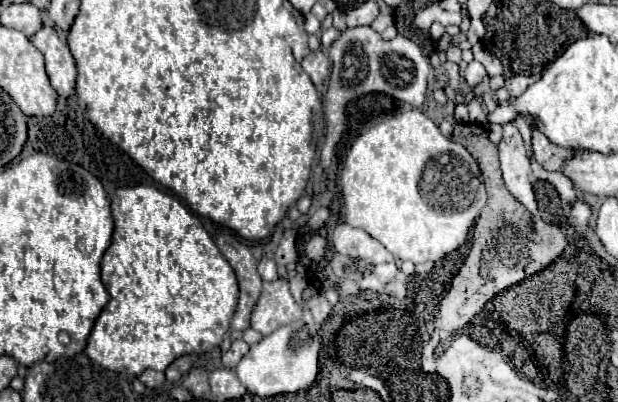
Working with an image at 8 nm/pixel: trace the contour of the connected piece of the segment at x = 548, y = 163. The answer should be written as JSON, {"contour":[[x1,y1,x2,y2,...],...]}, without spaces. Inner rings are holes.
{"contour":[[533,130,533,152,535,152,535,160,545,170,553,170,553,172,563,172,565,162,573,158,573,150,551,144,539,130]]}

